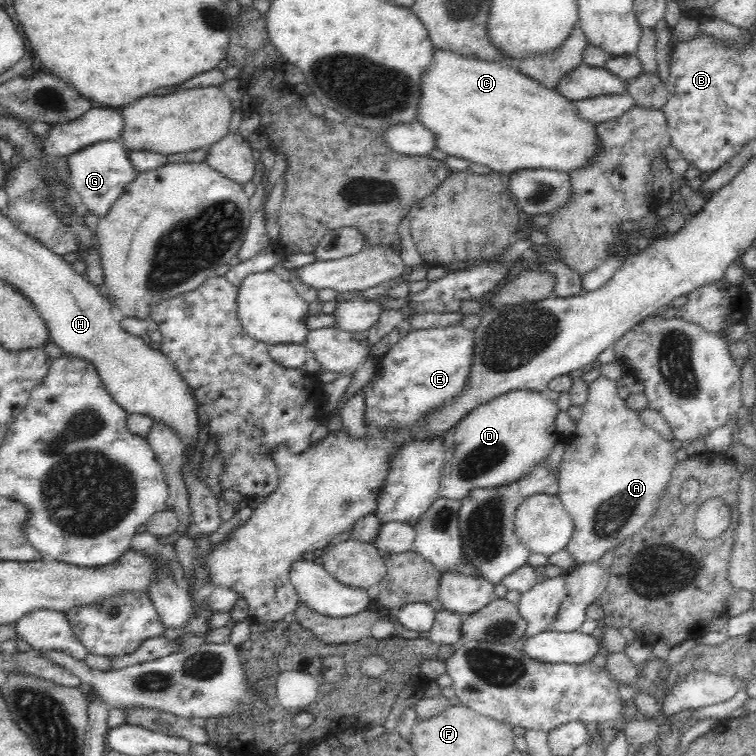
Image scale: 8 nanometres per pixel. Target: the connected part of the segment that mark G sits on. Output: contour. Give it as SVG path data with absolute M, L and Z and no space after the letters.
M115 140L97 142L67 156L67 167L72 177L73 194L98 217L106 217L112 204L125 192L129 182L134 181L138 169L130 163L128 153Z

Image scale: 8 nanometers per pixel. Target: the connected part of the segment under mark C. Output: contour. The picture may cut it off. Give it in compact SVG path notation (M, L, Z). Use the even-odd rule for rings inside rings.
M434 47L432 62L422 72L420 88L422 98L418 102L420 110L416 114L416 121L434 133L434 148L448 157L468 160L473 169L485 167L505 175L524 168L546 168L568 173L594 162L592 158L600 152L595 124L578 117L574 111L574 101L523 75L515 65L466 57Z

